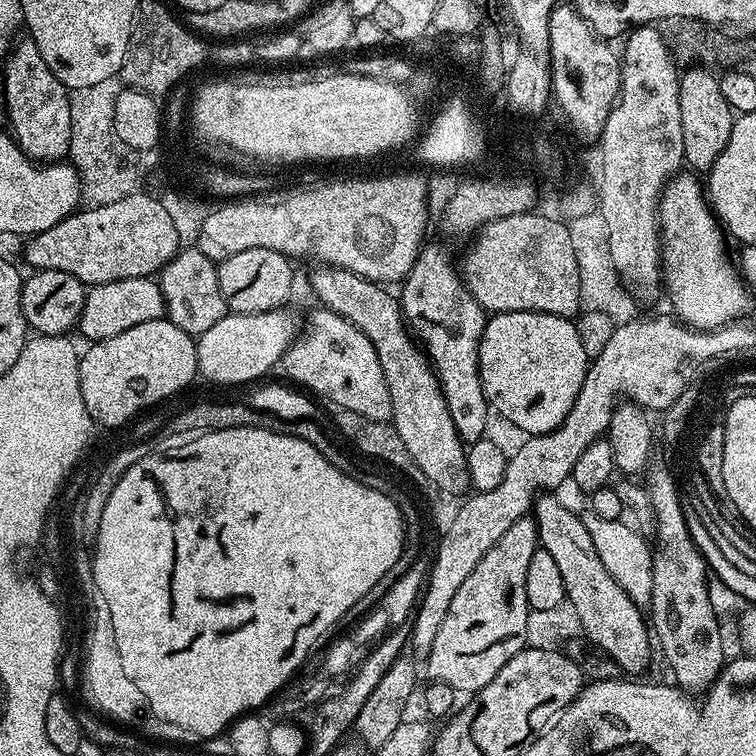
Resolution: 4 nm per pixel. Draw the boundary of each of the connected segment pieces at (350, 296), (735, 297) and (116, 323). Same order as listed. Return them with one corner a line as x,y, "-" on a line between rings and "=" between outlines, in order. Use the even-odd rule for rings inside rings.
327,266
313,269
308,276
308,284
320,299
319,303
356,324
358,330
370,338
374,354
378,354
378,362
382,362
382,374
386,374
386,386
390,390
390,423
405,442
410,458
416,463
416,472
444,492
467,493
470,474
466,445
454,426
454,418
450,418
446,398
440,389
440,379
431,360
424,355
423,348
404,323
404,311
400,309
399,299
393,293
391,296
385,285
376,284
350,270
=
677,174
672,177
664,186
664,192
660,196
660,235
662,237
662,288
666,293
668,292
668,300
672,303
671,311
674,313
675,319
679,320
681,324
687,324
690,328
698,328
701,330
707,330
709,328
720,328
723,324
730,324
741,319
740,316
748,307
751,306
752,300
750,297
750,289
746,285
745,280
738,271
737,265
728,257
728,244
725,233
722,231
721,225
718,223
717,217
714,215
706,195
706,188
703,183
700,184
695,180
697,177
684,176
685,174
=
151,276
122,278
118,282
93,284
88,288
86,302
82,306
78,332
85,336
85,341
95,342
114,338
114,334
123,334
133,326
142,326
142,322
163,320
166,316
164,295
159,283

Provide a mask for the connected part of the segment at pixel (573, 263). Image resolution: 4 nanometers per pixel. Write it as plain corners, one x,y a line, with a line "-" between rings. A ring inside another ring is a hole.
533,210
510,214
510,218
498,218
475,233
472,249
464,256
462,275
470,294
484,307
485,313
545,312
572,318
580,312
578,263
568,224
555,215
539,216
538,213

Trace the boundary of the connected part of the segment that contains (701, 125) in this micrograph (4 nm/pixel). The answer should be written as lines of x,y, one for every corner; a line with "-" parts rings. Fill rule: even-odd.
688,66
680,72
678,86
678,107
682,109
682,146
684,147
684,164
697,173
707,173
714,166
718,154
730,142
730,130
734,113
722,98
720,76
704,66
-
700,171
700,172
699,172

